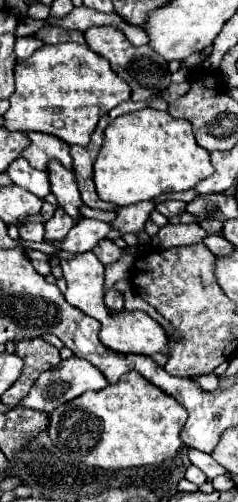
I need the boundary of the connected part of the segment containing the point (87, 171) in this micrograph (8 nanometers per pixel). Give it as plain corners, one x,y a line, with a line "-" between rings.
127,100
127,102
121,102
117,108
109,110
97,124
93,136
91,136
91,142
89,146
81,148
81,146
71,146
71,158
73,158
73,170
75,170
75,180
77,180
77,186
79,186
79,192
81,192
81,200
89,206
89,208
99,208
99,210
115,210
111,204
105,204
95,188
93,188
93,162
97,158
97,152
103,144
103,134
105,134
105,128
109,126
111,120
115,120
117,116
121,114
127,114
127,112
135,112
135,110
141,110
143,106
147,106
145,102
133,102
133,100

